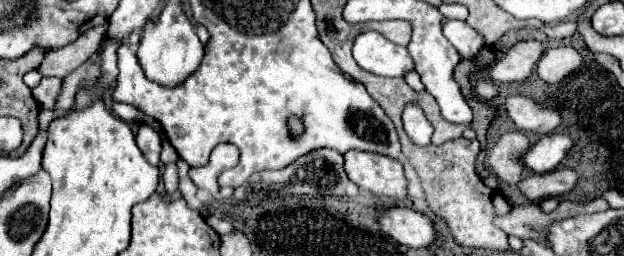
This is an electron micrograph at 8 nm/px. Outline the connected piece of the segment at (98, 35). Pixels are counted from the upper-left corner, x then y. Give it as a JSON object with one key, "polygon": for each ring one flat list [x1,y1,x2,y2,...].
{"polygon":[[108,22,96,28,90,28,86,34,82,34,78,40,74,40,64,48,48,50,38,72,42,76,60,76,60,78,72,74,76,68,80,68,80,64,90,60,88,54,92,54,98,46,102,46,106,30,108,30]]}

